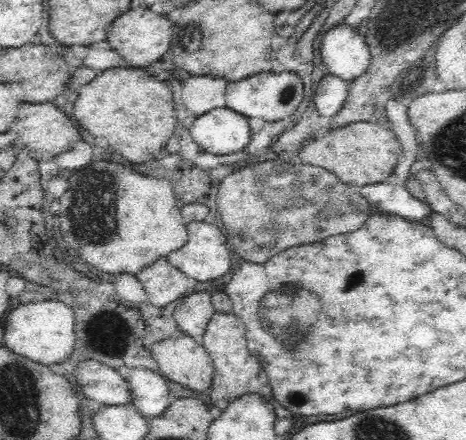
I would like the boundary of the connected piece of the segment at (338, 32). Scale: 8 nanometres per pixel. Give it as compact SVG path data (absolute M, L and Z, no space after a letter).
M344 22L328 30L321 41L321 56L329 74L351 82L371 63L366 37Z

